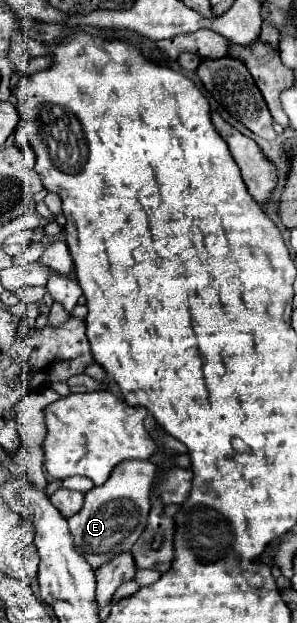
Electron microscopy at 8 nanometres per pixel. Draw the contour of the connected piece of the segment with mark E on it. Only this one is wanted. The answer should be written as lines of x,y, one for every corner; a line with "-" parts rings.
123,461
117,467
105,485
95,487
85,493
85,503
79,513
69,517
69,529
75,539
77,551
91,563
99,567
105,561
117,557
121,551
129,551
145,529
149,515
149,493
155,479
157,465
151,461

